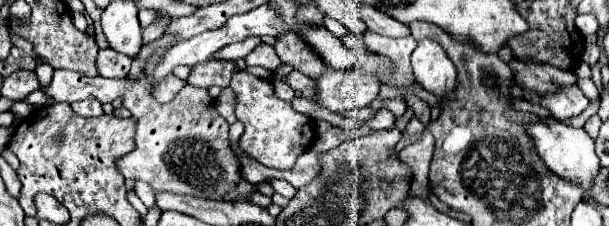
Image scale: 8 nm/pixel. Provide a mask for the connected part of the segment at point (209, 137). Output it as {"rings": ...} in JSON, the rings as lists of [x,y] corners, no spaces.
{"rings":[[[169,47],[153,51],[147,59],[141,75],[133,79],[131,75],[123,79],[103,79],[103,77],[85,77],[77,71],[57,69],[53,81],[47,89],[55,101],[83,101],[93,97],[97,101],[115,101],[123,99],[123,107],[133,113],[137,119],[137,149],[121,157],[119,169],[125,179],[147,181],[155,193],[171,191],[193,197],[203,197],[211,201],[251,201],[251,195],[257,193],[257,185],[249,183],[241,175],[241,161],[229,147],[229,125],[217,113],[215,99],[209,97],[207,89],[186,85],[179,95],[169,103],[157,103],[147,91],[147,75],[155,67],[155,59],[163,55]]]}

